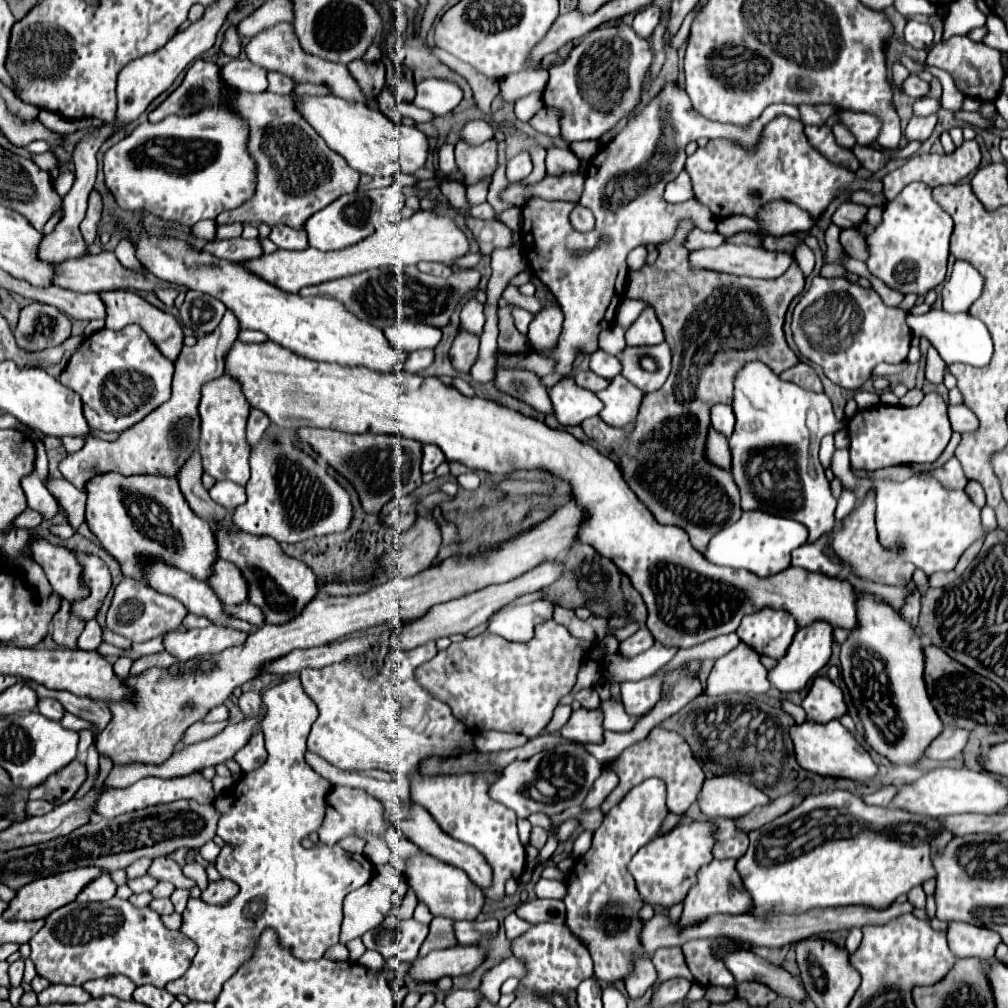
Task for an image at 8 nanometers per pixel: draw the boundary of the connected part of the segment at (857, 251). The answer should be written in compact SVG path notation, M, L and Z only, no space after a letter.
M855 228L843 230L841 236L839 236L839 240L841 240L843 250L845 250L849 256L853 256L853 258L857 258L857 260L865 260L863 252L861 252L861 244L865 244L865 236L863 236L859 230L855 230Z

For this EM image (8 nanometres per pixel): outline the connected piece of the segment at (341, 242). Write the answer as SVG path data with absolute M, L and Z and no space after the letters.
M369 190L363 192L353 192L337 198L323 210L315 212L307 222L305 222L309 246L319 248L319 250L343 250L347 246L353 246L353 242L361 242L361 238L367 238L373 234L373 222L371 222L371 194Z

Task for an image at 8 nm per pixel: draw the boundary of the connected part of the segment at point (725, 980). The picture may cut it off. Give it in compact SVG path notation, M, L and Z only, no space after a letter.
M691 940L683 944L687 966L693 972L697 983L705 988L734 985L735 979L731 972L723 966L723 960L717 960L711 952L711 946L714 943L715 940Z

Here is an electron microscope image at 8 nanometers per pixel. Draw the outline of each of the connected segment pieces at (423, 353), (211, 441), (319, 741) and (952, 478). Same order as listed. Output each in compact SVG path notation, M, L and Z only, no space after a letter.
M415 350L409 354L409 360L405 362L405 372L411 372L411 374L417 374L425 368L429 368L431 364L435 362L435 352L433 350Z
M223 374L213 382L207 382L201 392L199 416L201 416L201 442L198 449L203 458L203 470L215 480L231 480L239 486L245 486L249 480L249 456L251 446L245 438L245 420L249 416L249 404L241 394L239 382Z
M427 642L407 652L403 650L387 652L383 656L381 672L371 680L363 678L361 672L349 664L333 664L319 670L305 668L301 672L305 676L305 692L319 708L319 718L315 720L311 728L311 736L307 738L307 750L325 758L329 764L341 770L377 768L385 772L403 772L403 774L411 774L417 768L419 760L429 754L453 756L459 750L473 752L475 748L473 748L471 732L457 718L453 718L449 706L445 706L437 698L431 698L431 694L425 688L421 688L419 682L415 682L417 666L431 660L435 654L437 654L435 642Z
M951 458L945 466L933 470L933 472L923 472L923 474L931 474L931 476L939 478L939 482L945 482L947 488L961 488L963 490L967 484L967 478L965 478L957 458Z

